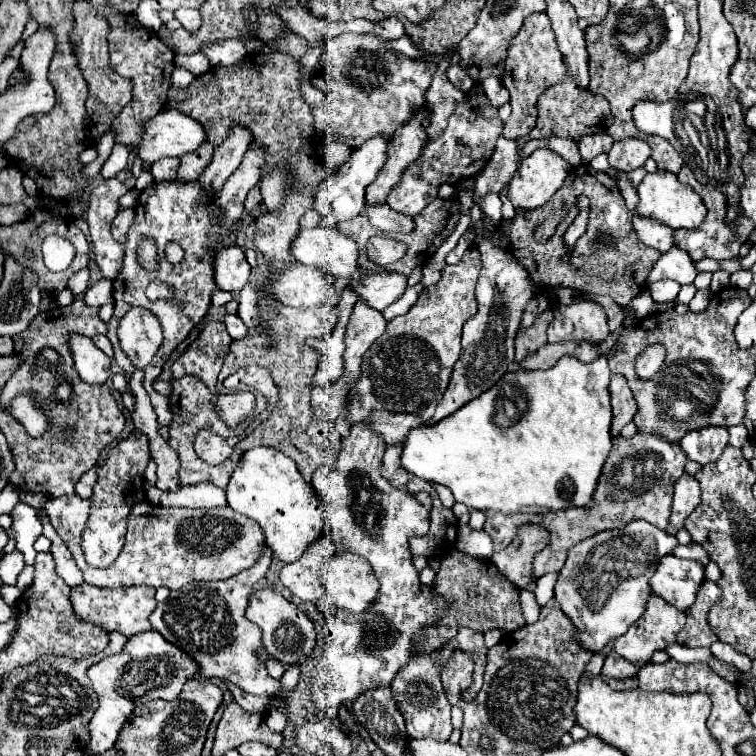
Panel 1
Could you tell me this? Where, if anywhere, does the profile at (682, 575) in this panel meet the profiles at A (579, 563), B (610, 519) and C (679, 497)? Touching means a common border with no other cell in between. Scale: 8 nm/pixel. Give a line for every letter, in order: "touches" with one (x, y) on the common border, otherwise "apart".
A: touches (654, 572)
B: apart
C: apart

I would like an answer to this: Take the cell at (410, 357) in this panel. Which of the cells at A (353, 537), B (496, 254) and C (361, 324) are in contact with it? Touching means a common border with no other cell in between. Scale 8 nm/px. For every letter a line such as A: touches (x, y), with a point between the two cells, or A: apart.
A: touches (372, 430)
B: touches (462, 329)
C: touches (364, 353)

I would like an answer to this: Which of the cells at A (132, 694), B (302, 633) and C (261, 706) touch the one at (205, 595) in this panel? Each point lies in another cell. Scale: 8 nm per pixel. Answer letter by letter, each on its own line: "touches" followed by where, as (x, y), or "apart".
A: touches (178, 648)
B: touches (252, 621)
C: touches (244, 690)

